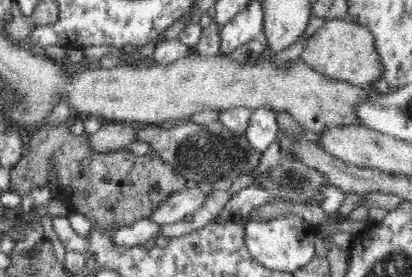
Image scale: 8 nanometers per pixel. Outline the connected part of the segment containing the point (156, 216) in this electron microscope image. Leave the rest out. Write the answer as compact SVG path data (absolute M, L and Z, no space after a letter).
M186 188L185 190L177 190L171 194L148 218L157 224L175 224L183 220L186 214L193 215L203 206L207 195L201 192L201 189Z

